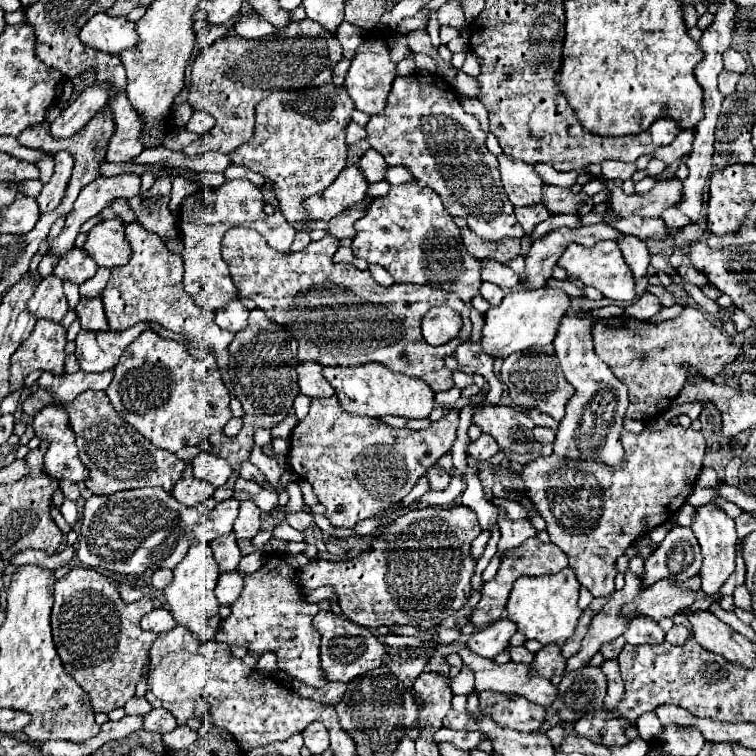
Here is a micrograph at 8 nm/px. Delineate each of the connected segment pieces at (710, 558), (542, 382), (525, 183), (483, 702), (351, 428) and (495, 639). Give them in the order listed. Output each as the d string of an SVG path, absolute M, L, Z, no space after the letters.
M714 501L702 505L702 507L696 507L696 513L694 513L694 521L692 521L692 531L702 547L702 557L704 557L704 563L702 563L702 569L700 569L700 579L702 579L702 591L712 595L716 593L724 583L726 579L734 573L734 559L736 559L736 541L738 541L738 535L736 535L736 529L734 529L734 519L730 519Z
M530 349L518 351L518 355L508 355L500 369L502 381L510 391L512 401L522 409L540 409L548 413L552 419L562 421L566 415L566 403L574 395L574 387L562 375L560 363L554 353L546 353L544 349Z
M500 155L500 175L508 199L514 207L530 207L542 203L542 185L544 181L534 171L532 165L512 159L510 155Z
M496 691L478 693L480 709L484 715L492 717L500 727L516 729L516 731L536 731L544 721L542 705L536 705L524 697L510 699L508 695Z
M336 395L312 399L310 413L298 421L290 435L288 463L296 475L308 475L318 501L326 507L328 521L334 527L352 529L358 521L400 503L414 483L450 451L456 439L458 415L458 409L450 409L448 415L424 431L392 429L380 419L346 413Z
M498 619L492 625L476 631L472 635L472 639L468 641L468 649L478 653L480 657L492 659L508 647L508 641L516 633L516 629L518 627L514 627L514 623L510 623L510 619Z

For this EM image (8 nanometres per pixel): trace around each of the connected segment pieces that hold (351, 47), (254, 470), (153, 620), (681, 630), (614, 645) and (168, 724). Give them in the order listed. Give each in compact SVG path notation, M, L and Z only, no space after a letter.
M342 23L336 31L336 39L340 41L342 49L344 49L344 57L346 59L352 59L356 55L356 49L358 45L362 43L362 29L354 27L352 23Z
M246 461L246 463L242 465L240 477L242 477L242 479L248 479L248 481L254 481L254 483L258 483L258 485L264 485L264 481L266 481L266 477L262 475L262 471L260 471L256 465L252 465L250 461Z
M158 607L158 609L154 609L152 613L148 613L148 615L140 621L140 625L142 625L146 631L154 631L154 633L164 633L164 631L170 631L170 629L176 627L174 617L172 617L170 611L164 609L164 607Z
M674 625L668 633L666 633L666 641L672 645L684 645L684 641L690 637L690 631L684 625Z
M618 637L618 639L610 641L610 643L604 643L600 647L600 653L604 655L604 659L616 659L620 655L620 651L622 651L624 645L626 645L626 639L624 637Z
M152 709L148 715L144 715L144 729L154 731L154 733L168 733L176 729L176 719L170 715L170 711L164 709Z

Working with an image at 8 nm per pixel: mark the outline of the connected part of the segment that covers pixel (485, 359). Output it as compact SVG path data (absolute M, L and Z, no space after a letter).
M474 325L472 335L466 343L462 343L456 351L456 359L462 367L472 367L476 369L486 381L496 379L496 375L492 373L494 367L494 357L490 357L484 349L482 349L482 325Z

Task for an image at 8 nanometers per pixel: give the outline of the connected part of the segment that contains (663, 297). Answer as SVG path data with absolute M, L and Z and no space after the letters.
M648 285L646 289L648 289L652 295L656 295L664 307L672 307L672 305L676 305L676 297L674 297L670 291L666 291L662 285L656 285L656 287Z

